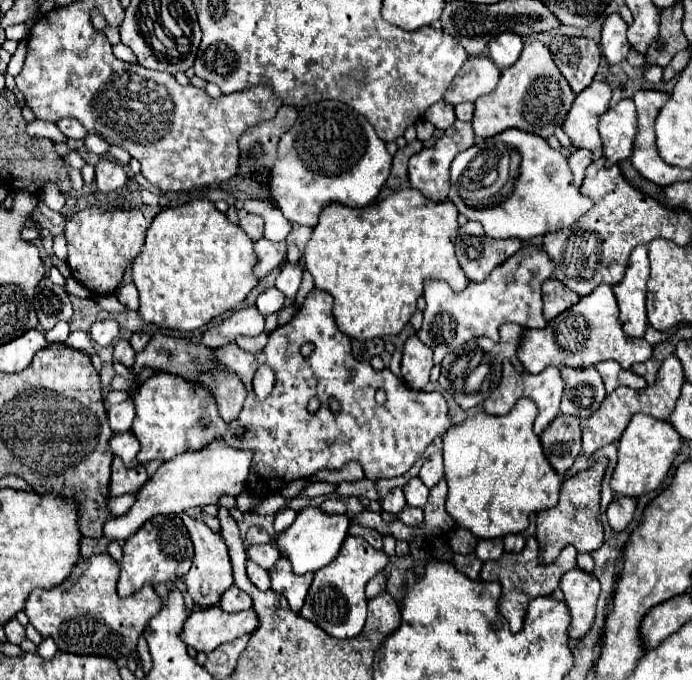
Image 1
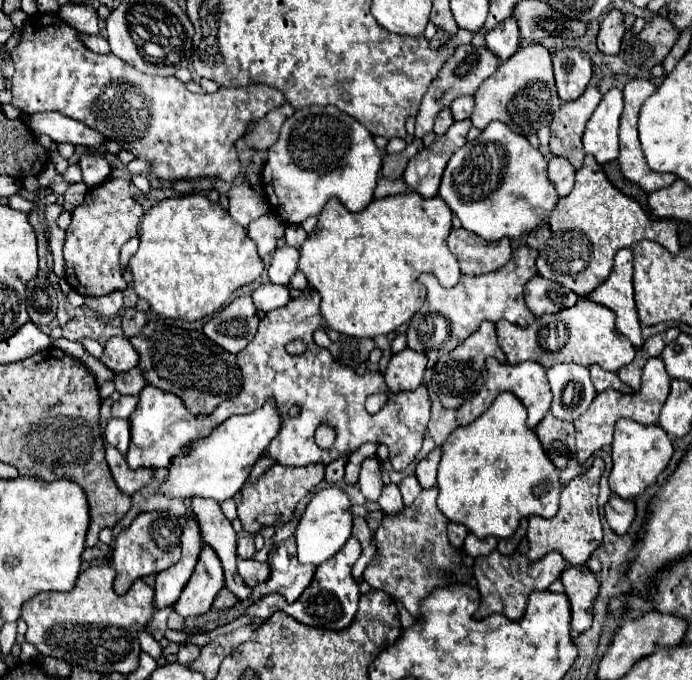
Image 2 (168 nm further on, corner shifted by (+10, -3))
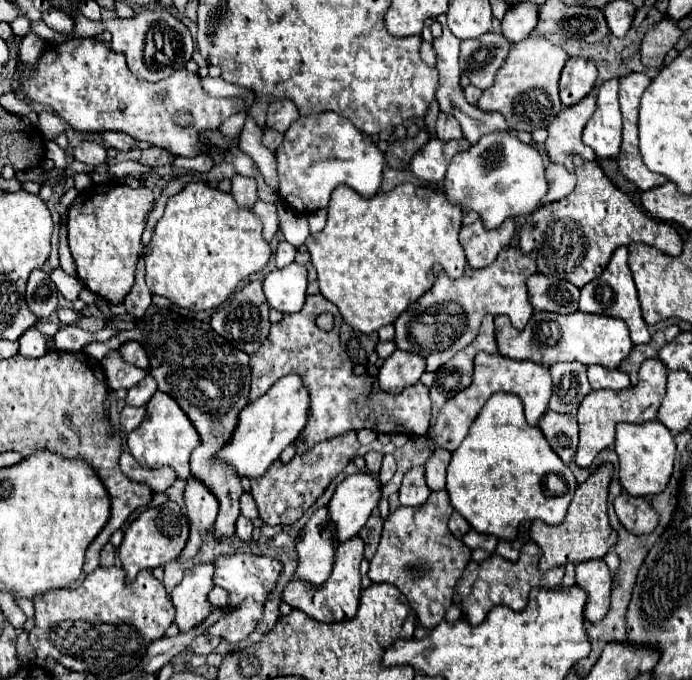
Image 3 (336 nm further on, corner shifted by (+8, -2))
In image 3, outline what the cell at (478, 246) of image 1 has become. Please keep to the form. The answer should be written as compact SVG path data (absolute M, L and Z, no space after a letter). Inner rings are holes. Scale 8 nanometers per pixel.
M480 219L474 221L472 225L464 225L460 231L460 243L470 267L474 269L488 267L496 259L500 249L504 249L510 243L514 231L516 231L514 219L502 223L496 231L486 231Z

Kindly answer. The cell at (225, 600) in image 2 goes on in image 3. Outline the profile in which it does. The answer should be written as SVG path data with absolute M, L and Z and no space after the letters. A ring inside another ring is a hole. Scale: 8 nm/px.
M214 587L214 589L210 591L210 595L208 595L208 601L212 603L212 607L222 609L222 607L228 603L228 591L224 591L224 589L220 589L220 587Z

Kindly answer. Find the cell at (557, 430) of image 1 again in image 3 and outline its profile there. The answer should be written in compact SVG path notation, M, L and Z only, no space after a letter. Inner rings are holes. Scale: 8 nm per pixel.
M546 411L540 419L538 427L542 429L544 437L552 445L552 449L558 453L558 457L564 463L570 463L576 447L578 447L578 425L574 415L560 415L556 411Z

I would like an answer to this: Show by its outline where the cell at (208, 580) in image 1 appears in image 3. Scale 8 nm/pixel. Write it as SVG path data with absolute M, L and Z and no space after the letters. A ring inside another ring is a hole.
M196 563L186 569L184 579L172 589L170 597L176 607L176 625L180 633L188 633L198 627L210 613L212 605L208 603L208 591L214 587L212 583L214 565L212 563Z

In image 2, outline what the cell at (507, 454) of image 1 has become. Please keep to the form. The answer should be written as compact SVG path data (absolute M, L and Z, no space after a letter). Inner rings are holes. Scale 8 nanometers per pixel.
M502 392L498 400L494 400L492 408L482 414L482 418L470 426L458 426L444 440L438 468L438 488L438 508L450 522L464 524L478 538L510 538L516 532L520 518L534 514L552 518L558 512L558 494L562 484L558 478L558 468L550 464L538 436L526 426L526 408L516 396L512 396L512 392Z

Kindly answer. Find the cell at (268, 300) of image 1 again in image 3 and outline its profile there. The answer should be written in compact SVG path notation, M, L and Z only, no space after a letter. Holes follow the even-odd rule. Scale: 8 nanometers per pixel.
M290 263L290 267L274 269L264 279L264 295L268 303L282 313L298 313L306 301L306 267Z

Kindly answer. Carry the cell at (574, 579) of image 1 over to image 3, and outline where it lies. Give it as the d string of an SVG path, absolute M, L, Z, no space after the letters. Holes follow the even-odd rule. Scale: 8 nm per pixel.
M602 559L582 561L576 565L576 583L588 593L586 603L586 619L590 623L598 623L604 619L610 607L610 591L612 591L612 573Z

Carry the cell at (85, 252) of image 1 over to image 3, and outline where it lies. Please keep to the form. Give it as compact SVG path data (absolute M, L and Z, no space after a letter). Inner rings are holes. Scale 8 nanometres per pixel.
M118 183L92 185L78 193L70 205L66 227L68 245L76 261L80 281L112 305L124 303L134 285L134 267L142 251L140 235L146 227L148 211L154 207L154 193L148 187L130 189Z

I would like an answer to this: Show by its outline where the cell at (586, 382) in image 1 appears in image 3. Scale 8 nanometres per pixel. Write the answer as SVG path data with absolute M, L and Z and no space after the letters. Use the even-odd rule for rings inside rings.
M556 363L550 367L554 393L550 399L550 409L556 413L576 413L582 399L592 391L586 365L582 363Z

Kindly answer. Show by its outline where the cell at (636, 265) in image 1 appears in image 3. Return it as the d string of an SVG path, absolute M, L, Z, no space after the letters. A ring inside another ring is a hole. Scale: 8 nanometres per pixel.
M618 247L608 263L608 267L604 269L604 273L600 275L600 281L594 279L588 285L582 287L582 295L580 295L580 311L584 313L600 313L600 315L608 315L608 317L618 317L628 325L630 331L630 339L634 345L642 345L650 341L650 333L648 327L642 319L642 311L640 311L640 303L638 303L638 293L636 293L636 285L632 279L632 273L628 269L628 247Z

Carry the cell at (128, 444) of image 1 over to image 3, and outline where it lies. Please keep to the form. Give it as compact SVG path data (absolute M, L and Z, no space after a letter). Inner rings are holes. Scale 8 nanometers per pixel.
M126 405L120 413L120 425L122 425L122 431L130 433L132 429L136 429L142 419L146 415L146 405L144 407L132 407L132 405Z

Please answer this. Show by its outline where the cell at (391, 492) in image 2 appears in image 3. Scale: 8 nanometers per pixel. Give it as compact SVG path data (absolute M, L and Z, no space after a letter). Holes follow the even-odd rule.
M386 453L386 455L384 455L384 461L382 461L382 467L380 467L380 473L378 473L380 483L386 485L386 483L392 479L394 471L396 471L396 459L394 459L392 453Z

